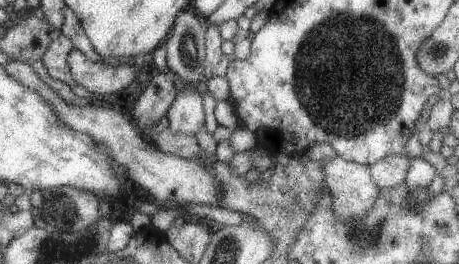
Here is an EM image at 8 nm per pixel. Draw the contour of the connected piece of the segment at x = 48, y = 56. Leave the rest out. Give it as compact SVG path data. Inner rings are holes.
M60 34L54 41L49 43L40 60L45 70L47 70L46 73L53 80L59 80L59 82L63 82L69 87L77 85L66 63L68 52L72 48L71 40Z

